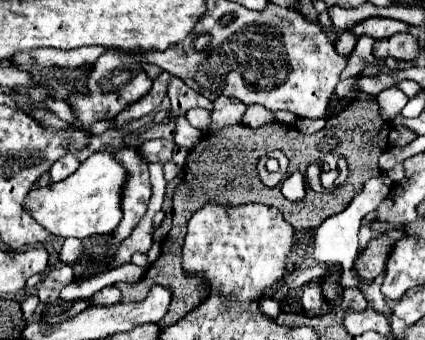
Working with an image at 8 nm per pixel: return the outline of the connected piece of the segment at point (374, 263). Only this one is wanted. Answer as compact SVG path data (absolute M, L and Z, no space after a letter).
M389 230L389 232L379 234L377 238L369 240L367 248L357 256L357 260L353 264L355 274L363 280L373 280L375 276L383 274L385 260L389 256L389 248L391 248L393 240L399 238L399 234L401 232L397 232L397 230Z

